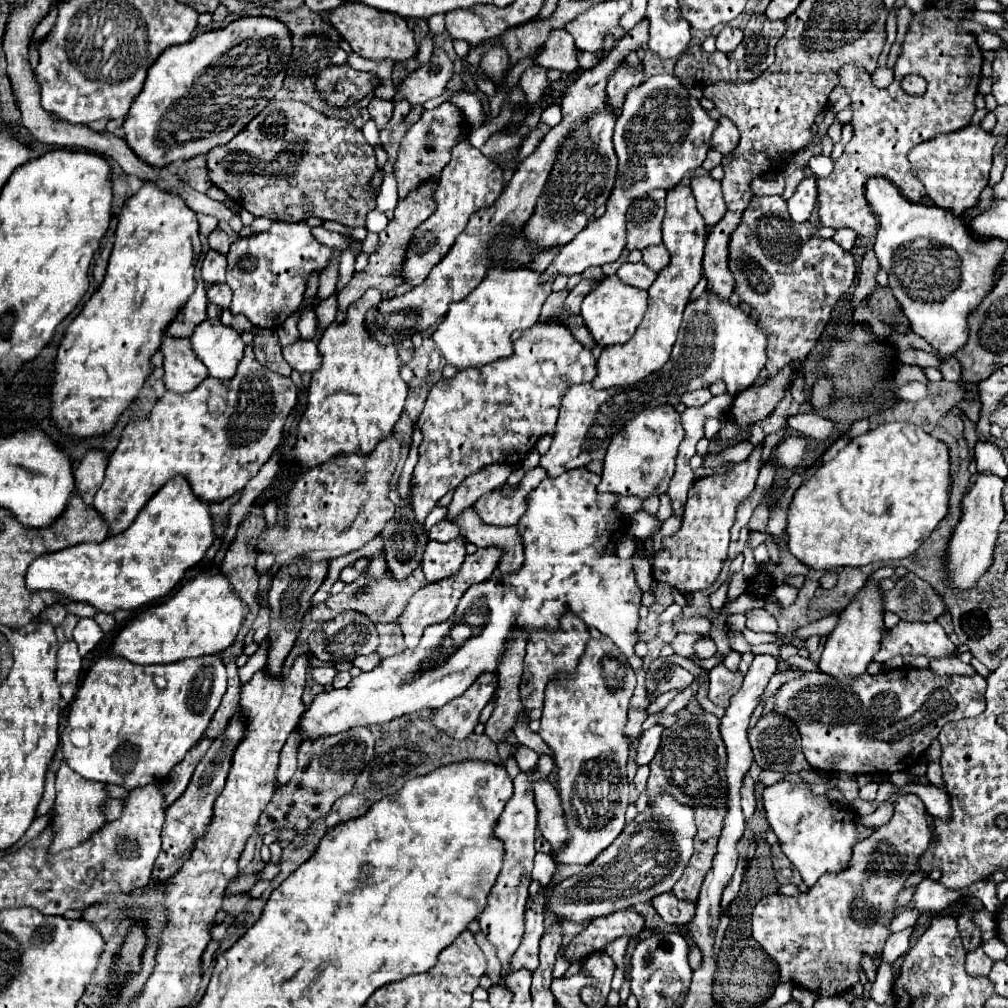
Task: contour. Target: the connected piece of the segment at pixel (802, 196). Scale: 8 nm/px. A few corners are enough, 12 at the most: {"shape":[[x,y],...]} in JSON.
{"shape":[[804,178],[788,200],[794,222],[808,222],[816,208],[816,180]]}

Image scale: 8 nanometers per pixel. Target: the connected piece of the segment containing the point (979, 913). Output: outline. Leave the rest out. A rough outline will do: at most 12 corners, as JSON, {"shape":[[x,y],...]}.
{"shape":[[986,910],[972,912],[972,922],[982,930],[982,940],[996,936],[994,916]]}

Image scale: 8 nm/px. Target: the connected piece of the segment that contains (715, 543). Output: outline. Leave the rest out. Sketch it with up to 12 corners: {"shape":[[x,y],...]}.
{"shape":[[762,446],[688,492],[654,580],[688,596],[716,582]]}

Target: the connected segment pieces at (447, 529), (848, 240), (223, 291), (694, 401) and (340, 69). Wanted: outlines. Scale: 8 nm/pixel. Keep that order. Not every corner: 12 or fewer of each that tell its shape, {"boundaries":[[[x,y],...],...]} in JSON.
{"boundaries":[[[450,520],[430,528],[430,540],[450,542],[462,536]],[[850,228],[836,230],[832,240],[844,250],[852,250],[856,232]],[[226,284],[208,288],[208,300],[230,308],[230,288]],[[710,390],[682,394],[682,404],[704,406],[712,398]],[[348,64],[316,74],[316,92],[336,110],[368,96],[380,78]]]}

